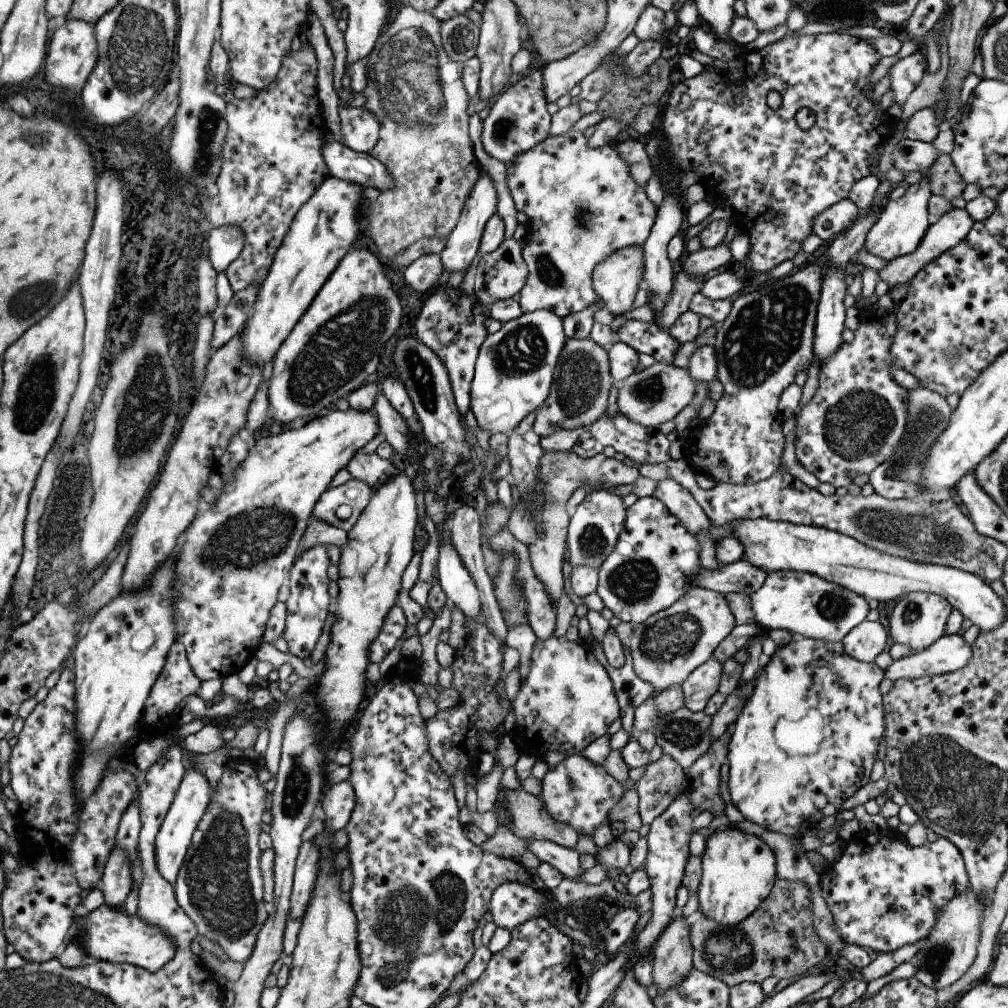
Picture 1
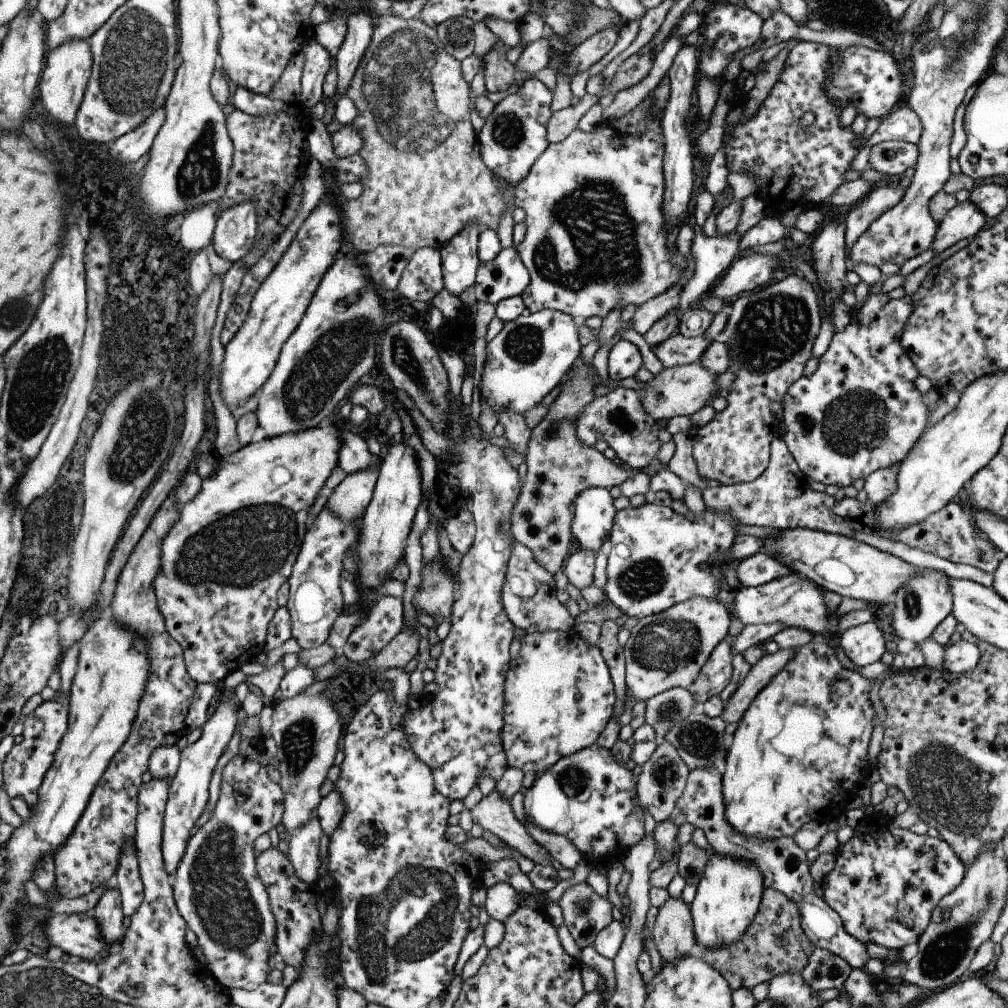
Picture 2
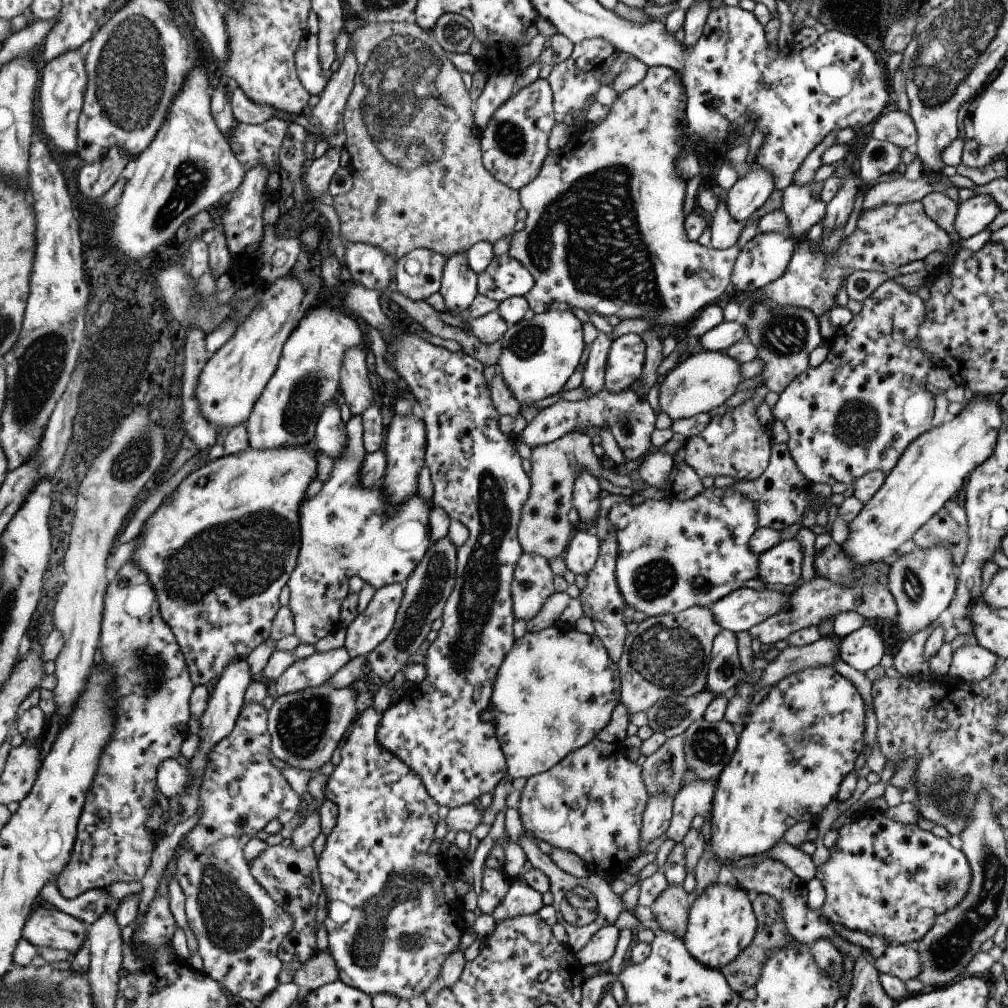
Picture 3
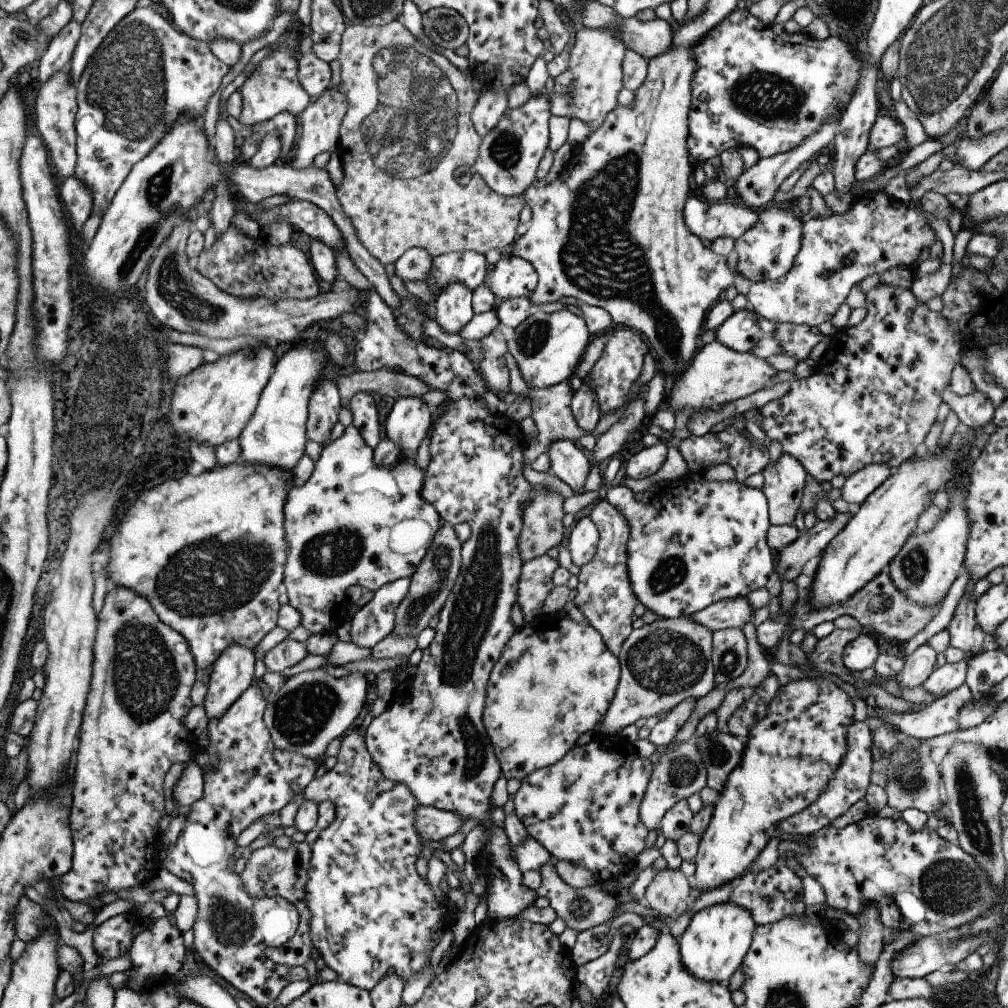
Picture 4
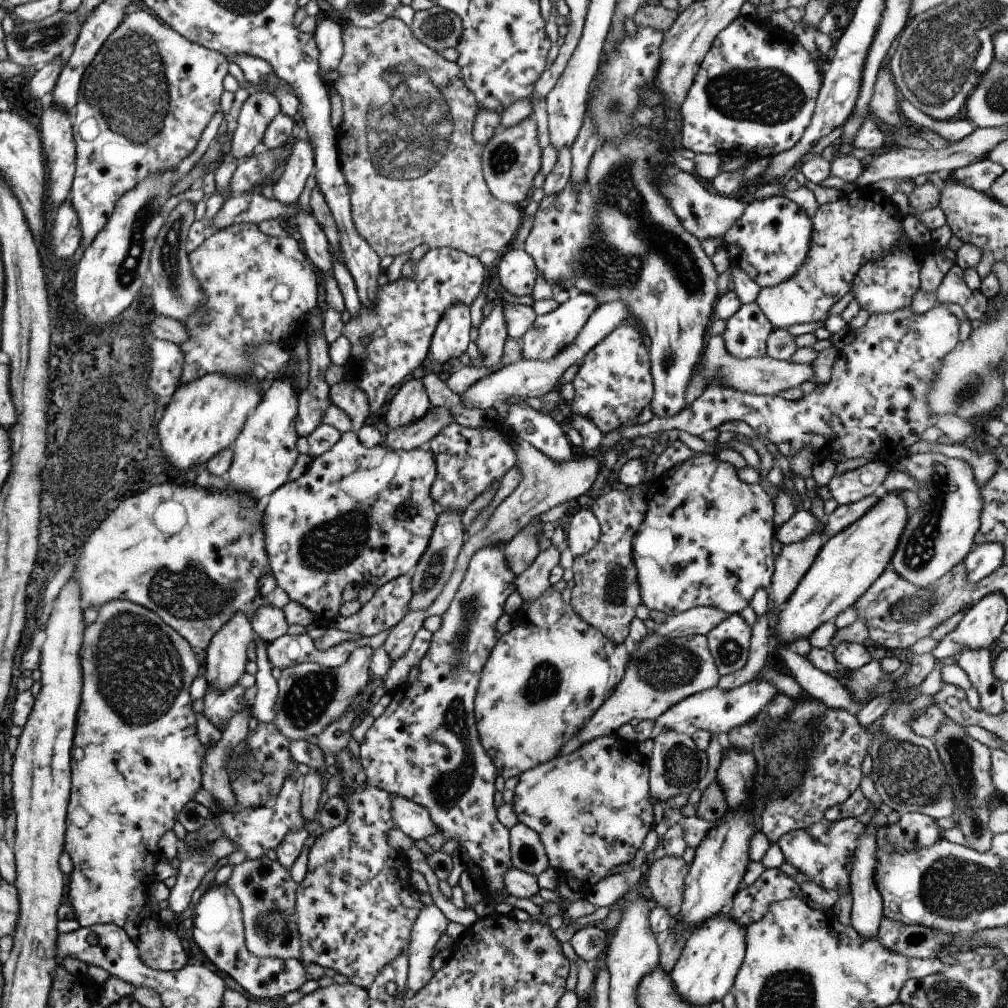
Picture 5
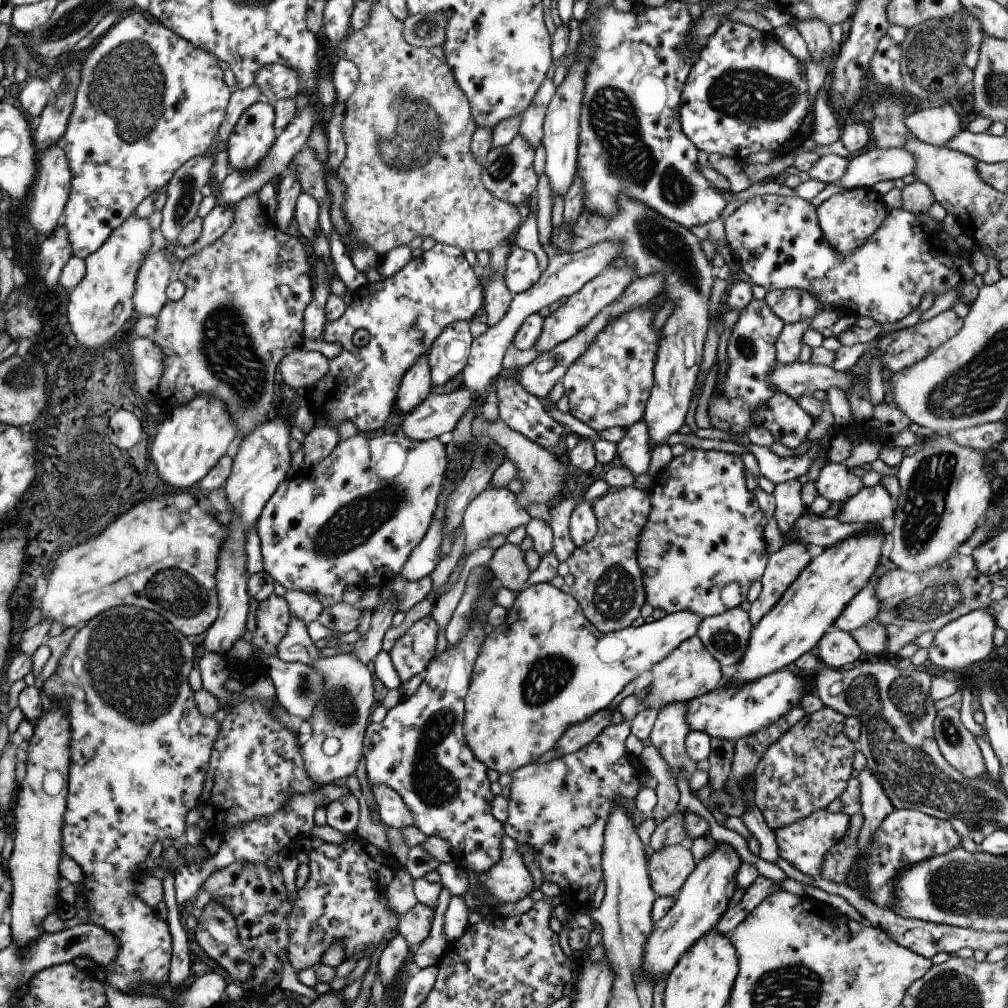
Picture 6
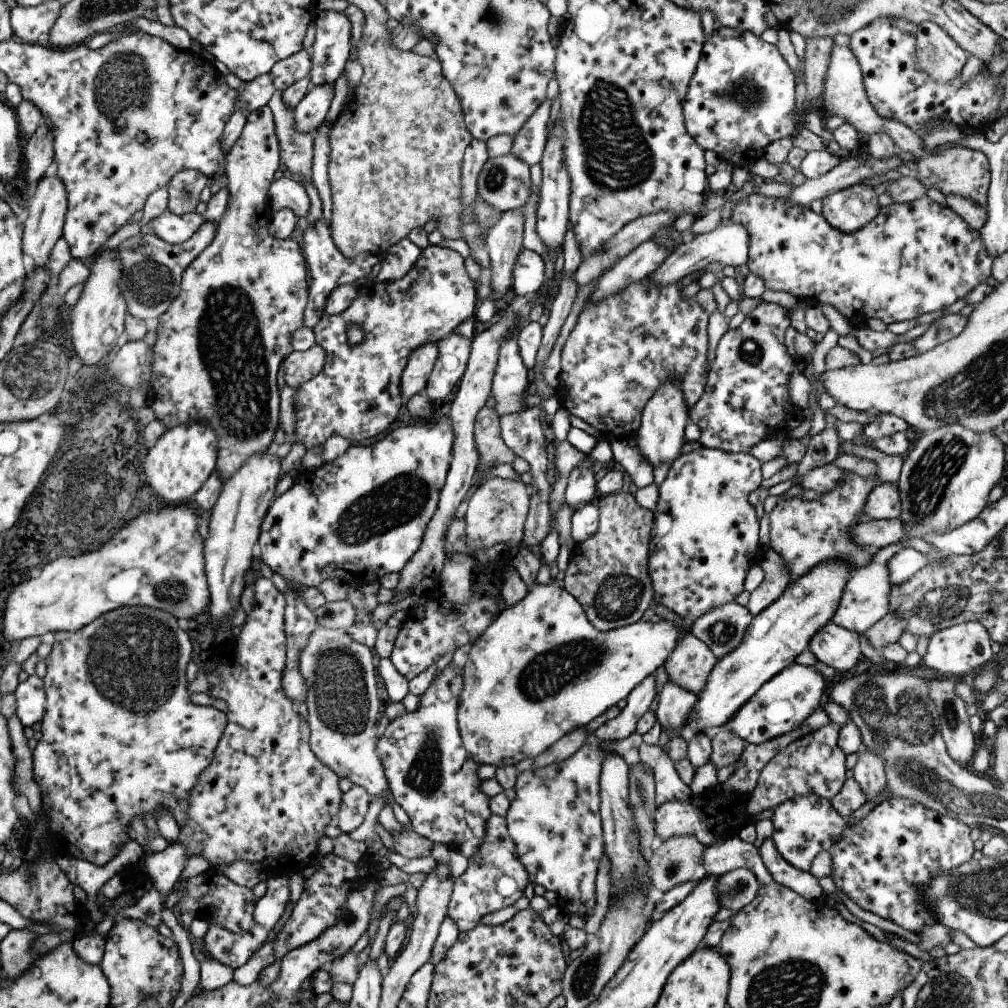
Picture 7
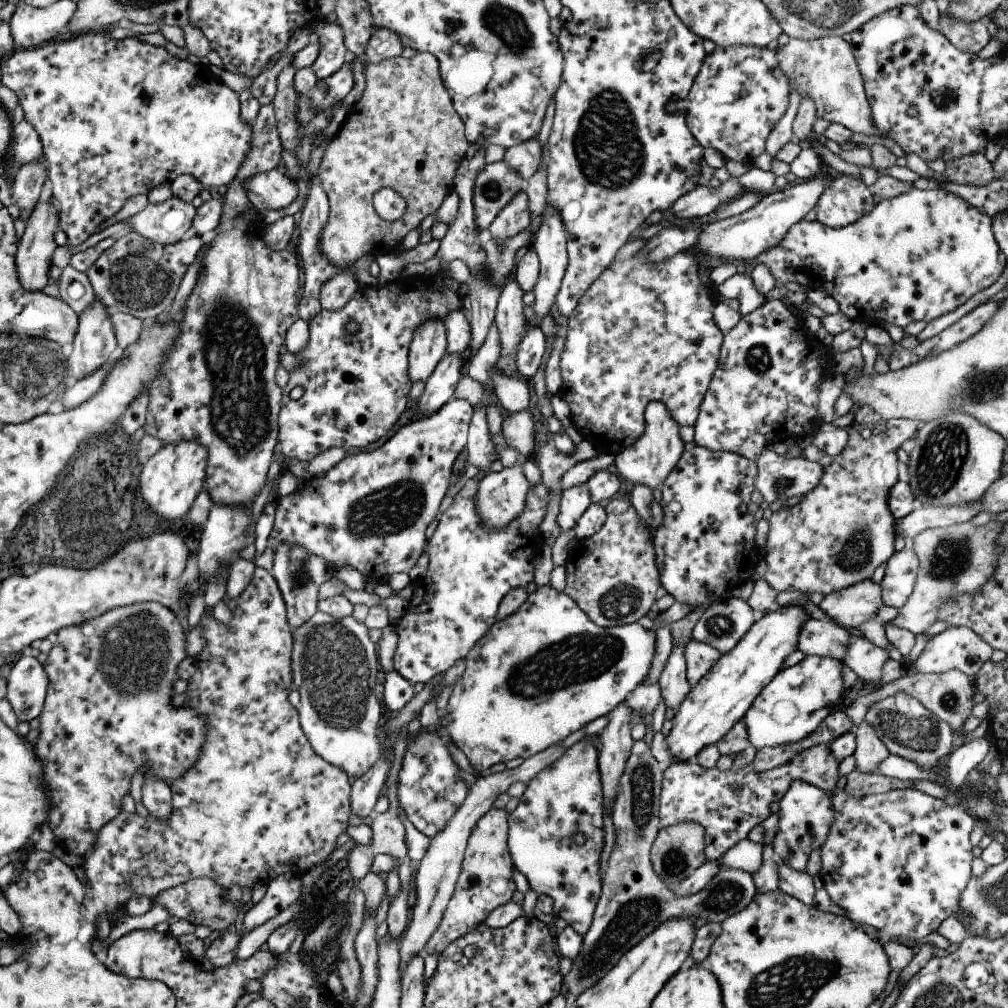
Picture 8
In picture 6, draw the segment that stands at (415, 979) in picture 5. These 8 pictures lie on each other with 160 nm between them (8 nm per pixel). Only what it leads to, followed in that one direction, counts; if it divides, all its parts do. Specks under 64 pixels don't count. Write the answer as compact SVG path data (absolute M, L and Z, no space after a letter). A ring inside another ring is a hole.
M418 902L413 908L398 917L397 933L405 938L405 942L409 946L409 957L415 953L418 945L427 938L433 914L429 906Z

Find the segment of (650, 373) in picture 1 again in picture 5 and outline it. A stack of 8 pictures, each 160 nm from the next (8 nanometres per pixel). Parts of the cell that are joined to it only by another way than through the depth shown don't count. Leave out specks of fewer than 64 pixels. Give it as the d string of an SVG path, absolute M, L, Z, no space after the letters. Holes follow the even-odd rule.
M720 335L708 336L705 342L697 367L707 383L711 382L713 378L719 378L723 386L727 386L732 390L755 395L774 396L789 388L799 388L803 382L814 382L814 373L809 365L779 361L766 355L763 358L737 360L737 358L733 358L731 354L727 353L723 338Z

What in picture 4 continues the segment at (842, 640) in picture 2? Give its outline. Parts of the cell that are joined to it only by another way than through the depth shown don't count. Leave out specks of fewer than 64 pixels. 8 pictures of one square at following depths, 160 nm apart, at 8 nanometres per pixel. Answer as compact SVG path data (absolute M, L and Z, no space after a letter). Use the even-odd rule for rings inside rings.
M867 632L859 633L855 640L851 640L841 654L842 664L851 674L859 675L863 670L870 670L877 659L877 645L875 638Z

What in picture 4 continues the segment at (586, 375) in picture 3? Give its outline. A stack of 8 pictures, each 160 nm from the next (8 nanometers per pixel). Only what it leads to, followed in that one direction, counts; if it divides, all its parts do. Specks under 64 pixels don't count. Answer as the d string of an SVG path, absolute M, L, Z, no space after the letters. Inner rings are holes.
M582 382L579 389L573 392L569 408L576 426L585 430L587 434L591 434L597 425L600 414L599 406L595 402L595 394L585 382Z

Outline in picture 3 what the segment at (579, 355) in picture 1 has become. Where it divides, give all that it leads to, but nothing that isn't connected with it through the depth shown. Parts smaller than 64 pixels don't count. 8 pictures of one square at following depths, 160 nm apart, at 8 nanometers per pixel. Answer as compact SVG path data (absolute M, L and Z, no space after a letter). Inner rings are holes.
M572 431L554 442L531 449L530 490L516 532L522 553L535 554L547 561L563 555L574 529L567 519L572 508L573 480L581 470L589 470L595 479L605 478L614 486L632 488L634 482L628 475L621 476L601 468L600 460L591 447L591 440L586 434Z

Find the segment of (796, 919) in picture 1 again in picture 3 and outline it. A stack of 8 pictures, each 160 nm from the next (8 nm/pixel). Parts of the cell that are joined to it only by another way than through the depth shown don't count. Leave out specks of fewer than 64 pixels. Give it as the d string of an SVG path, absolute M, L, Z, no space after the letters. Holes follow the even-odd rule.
M760 893L759 895L752 896L750 903L753 915L757 918L758 922L753 940L751 940L751 944L749 944L734 961L718 969L723 978L725 978L726 984L737 995L740 995L747 988L753 987L753 984L757 982L761 966L763 966L763 962L767 960L767 956L773 954L775 950L787 946L787 942L791 942L792 940L792 937L787 933L787 930L785 930L783 920L781 920L781 912L779 912L777 900L773 900L773 898L767 896L767 894Z

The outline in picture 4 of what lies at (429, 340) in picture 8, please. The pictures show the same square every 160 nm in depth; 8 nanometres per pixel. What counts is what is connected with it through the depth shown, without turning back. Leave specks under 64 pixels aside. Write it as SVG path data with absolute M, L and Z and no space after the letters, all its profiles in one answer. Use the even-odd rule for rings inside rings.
M415 396L397 398L385 418L385 437L399 446L401 459L413 461L417 447L427 436L432 409Z

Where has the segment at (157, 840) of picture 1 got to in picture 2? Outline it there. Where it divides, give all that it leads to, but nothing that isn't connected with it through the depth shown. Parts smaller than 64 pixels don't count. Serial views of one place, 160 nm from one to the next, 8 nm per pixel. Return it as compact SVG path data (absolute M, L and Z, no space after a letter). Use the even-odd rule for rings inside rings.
M225 689L222 693L222 698L212 716L202 725L200 737L194 743L187 744L178 751L178 767L168 786L168 799L160 832L162 865L167 874L175 872L179 859L183 856L190 837L189 830L193 828L193 824L197 822L197 818L207 804L207 786L209 786L216 762L236 728L236 712L240 708L239 702L234 694L231 697L228 696L228 690Z

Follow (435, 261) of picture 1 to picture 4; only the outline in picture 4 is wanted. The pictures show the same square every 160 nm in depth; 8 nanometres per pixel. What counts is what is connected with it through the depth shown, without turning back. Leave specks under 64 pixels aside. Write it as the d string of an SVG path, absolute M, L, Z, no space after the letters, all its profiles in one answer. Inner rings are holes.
M418 247L409 248L393 262L394 274L402 282L425 281L429 276L431 258L424 249Z

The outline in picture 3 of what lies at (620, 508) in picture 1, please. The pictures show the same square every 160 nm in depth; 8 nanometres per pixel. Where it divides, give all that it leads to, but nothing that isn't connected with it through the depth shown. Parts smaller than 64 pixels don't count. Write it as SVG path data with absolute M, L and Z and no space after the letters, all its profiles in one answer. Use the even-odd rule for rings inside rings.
M581 470L573 480L572 507L579 515L579 522L596 520L599 505L599 484L589 470Z

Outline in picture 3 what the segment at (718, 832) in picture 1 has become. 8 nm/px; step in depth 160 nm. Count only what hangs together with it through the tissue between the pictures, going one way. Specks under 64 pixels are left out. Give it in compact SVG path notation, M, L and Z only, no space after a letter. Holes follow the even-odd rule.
M711 884L695 897L688 911L687 925L682 937L687 954L701 966L719 969L739 956L753 940L757 918L751 908L751 897L739 886Z

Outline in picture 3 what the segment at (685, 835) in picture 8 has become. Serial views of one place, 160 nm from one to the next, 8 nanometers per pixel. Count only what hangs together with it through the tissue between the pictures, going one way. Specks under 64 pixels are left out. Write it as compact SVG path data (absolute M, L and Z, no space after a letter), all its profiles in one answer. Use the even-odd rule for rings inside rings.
M667 884L665 890L649 906L655 922L663 932L671 932L682 939L687 925L689 902L687 892L679 884Z

